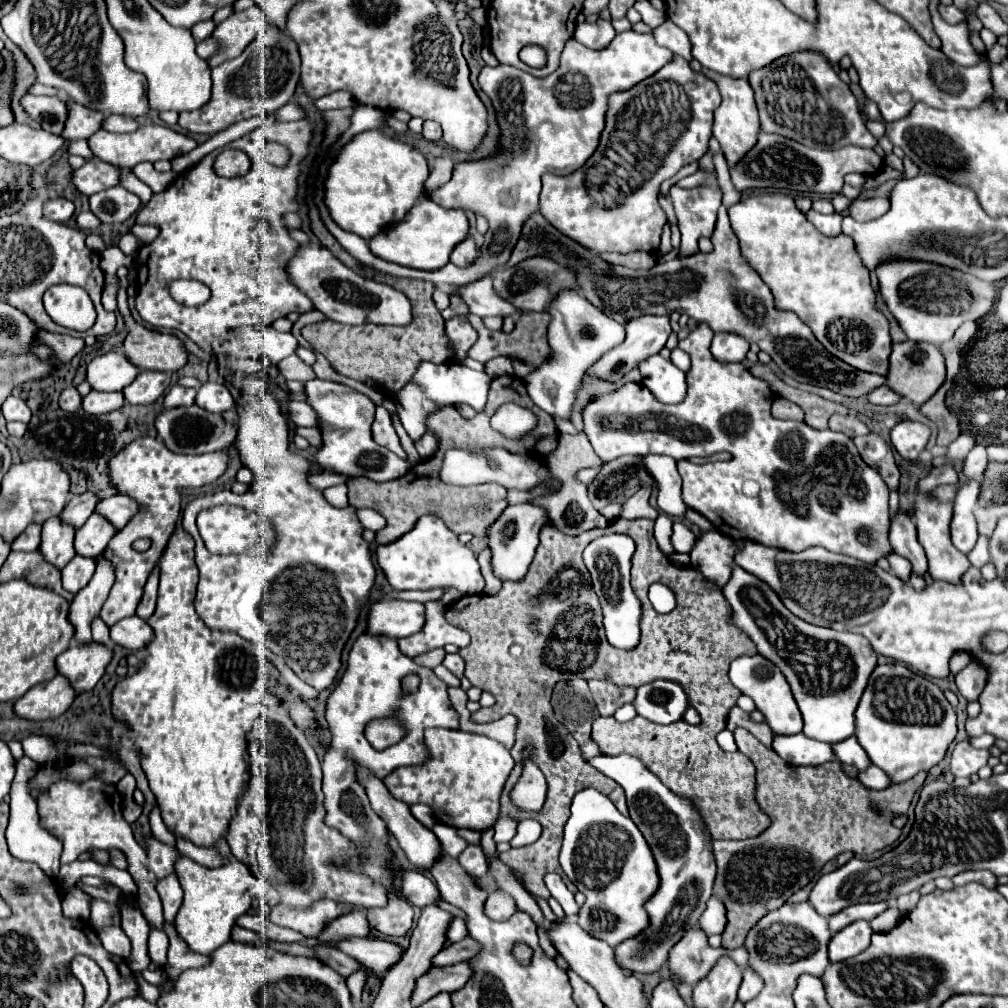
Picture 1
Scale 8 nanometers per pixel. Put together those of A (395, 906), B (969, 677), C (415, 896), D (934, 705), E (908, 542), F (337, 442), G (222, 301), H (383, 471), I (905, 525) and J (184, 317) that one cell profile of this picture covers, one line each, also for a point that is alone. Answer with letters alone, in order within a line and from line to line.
A
B
C
D
E I
F H
G J

